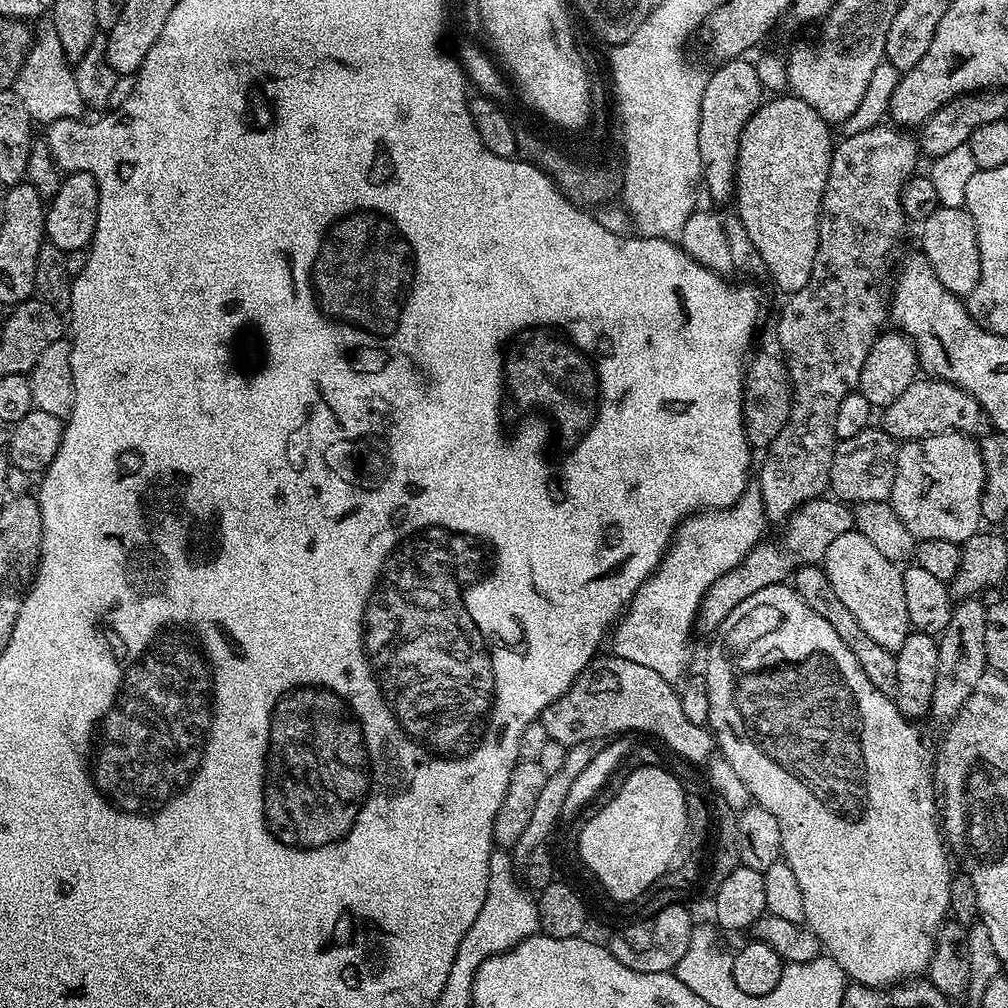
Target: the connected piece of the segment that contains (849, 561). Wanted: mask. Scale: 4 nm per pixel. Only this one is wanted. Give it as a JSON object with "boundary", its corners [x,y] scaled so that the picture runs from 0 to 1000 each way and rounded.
{"boundary":[[[843,527],[826,538],[823,546],[819,546],[815,563],[819,573],[823,573],[823,581],[827,581],[827,589],[847,609],[851,621],[859,625],[871,641],[879,641],[879,645],[890,647],[899,637],[903,626],[899,609],[899,585],[895,585],[896,566],[891,560],[879,554],[866,541],[858,530]]]}

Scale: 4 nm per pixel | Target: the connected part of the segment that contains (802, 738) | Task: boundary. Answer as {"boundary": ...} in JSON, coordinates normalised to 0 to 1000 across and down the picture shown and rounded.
{"boundary":[[[775,577],[752,585],[752,589],[744,589],[744,593],[732,597],[732,601],[728,601],[725,609],[714,618],[714,622],[708,628],[708,634],[710,636],[702,643],[702,660],[696,664],[696,670],[704,688],[704,723],[709,731],[709,741],[712,743],[713,749],[722,754],[724,760],[728,762],[728,767],[732,768],[732,772],[735,773],[740,784],[743,785],[745,793],[753,801],[764,804],[764,808],[768,808],[768,812],[772,812],[772,820],[776,822],[776,839],[778,840],[776,853],[777,856],[784,859],[784,863],[788,863],[788,871],[792,871],[792,879],[796,883],[798,917],[813,932],[814,941],[824,948],[827,954],[831,954],[831,958],[837,963],[838,969],[842,973],[858,976],[861,980],[879,980],[920,965],[921,955],[929,938],[929,928],[933,925],[933,918],[938,916],[939,909],[937,908],[939,907],[940,900],[944,897],[944,865],[940,862],[940,849],[937,846],[938,837],[935,832],[934,818],[931,816],[931,779],[927,773],[926,743],[921,743],[916,728],[909,723],[910,719],[901,711],[896,710],[889,697],[879,688],[875,688],[875,685],[871,685],[867,681],[867,677],[863,677],[863,673],[859,673],[855,661],[851,661],[851,653],[847,653],[847,649],[843,649],[839,637],[835,637],[835,633],[831,633],[831,625],[827,625],[827,621],[823,621],[823,617],[819,617],[819,613],[808,609],[808,605],[804,605],[804,601],[800,601],[800,597],[796,597],[796,593],[791,589],[789,582]]]}

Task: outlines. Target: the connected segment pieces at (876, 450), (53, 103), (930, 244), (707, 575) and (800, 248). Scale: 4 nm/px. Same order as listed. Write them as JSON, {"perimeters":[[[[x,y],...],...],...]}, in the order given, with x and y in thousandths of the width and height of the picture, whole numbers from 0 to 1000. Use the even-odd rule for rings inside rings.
{"perimeters":[[[[862,423],[845,435],[833,437],[823,462],[823,488],[842,502],[859,498],[884,497],[889,469],[890,438],[876,424]]],[[[44,22],[33,39],[32,50],[28,52],[26,62],[19,70],[18,77],[10,88],[16,92],[18,99],[26,105],[35,122],[47,125],[54,120],[78,118],[85,109],[80,90],[77,89],[74,68],[70,65],[57,31],[50,22]]],[[[933,205],[915,220],[913,230],[915,252],[923,260],[931,280],[947,294],[959,296],[972,279],[972,249],[966,216],[960,207]]],[[[750,482],[741,484],[734,491],[734,497],[723,504],[695,506],[678,513],[672,519],[671,529],[667,531],[667,538],[663,541],[663,547],[660,548],[654,563],[631,587],[627,598],[623,600],[606,628],[606,646],[610,651],[651,665],[663,676],[674,676],[680,670],[678,667],[682,665],[683,658],[687,655],[687,627],[688,628],[690,612],[694,609],[694,598],[700,585],[709,575],[716,573],[716,569],[736,560],[744,550],[744,546],[755,539],[757,532],[754,531],[758,528],[758,520],[760,521],[758,499],[753,483]]],[[[785,93],[774,95],[771,99],[759,98],[736,129],[730,158],[728,209],[734,214],[749,247],[755,252],[764,278],[767,278],[778,292],[796,288],[796,284],[800,284],[804,276],[804,268],[808,268],[808,252],[812,248],[813,231],[815,192],[819,188],[819,177],[823,173],[827,146],[824,130],[826,131],[826,128],[821,120],[816,119],[806,105]]]]}

